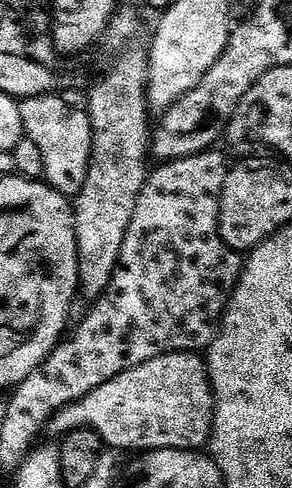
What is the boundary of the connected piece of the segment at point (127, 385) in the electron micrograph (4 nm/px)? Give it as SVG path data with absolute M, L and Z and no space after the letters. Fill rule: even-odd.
M148 362L118 374L81 400L59 409L50 420L53 430L67 434L73 429L91 429L105 445L120 447L132 454L157 452L159 448L203 449L212 439L212 423L216 417L216 397L212 395L207 363L198 366L198 372L184 368L186 372L180 372L178 386L172 384L174 374L170 372L166 390L164 386L156 386L156 404L154 400L148 402L148 370L142 366L148 366ZM152 414L156 414L158 420L152 420Z

